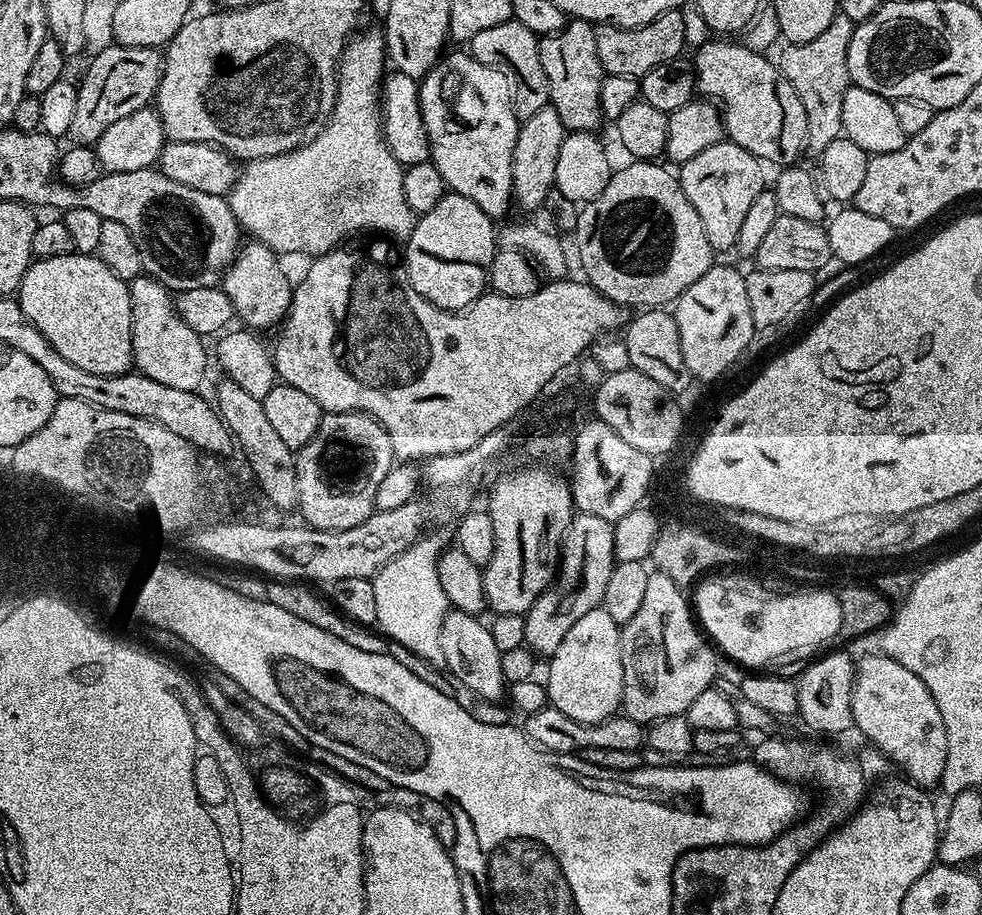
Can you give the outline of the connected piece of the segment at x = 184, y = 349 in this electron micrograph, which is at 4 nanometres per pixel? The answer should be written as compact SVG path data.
M141 274L130 281L132 293L132 359L135 371L143 372L146 378L162 382L162 386L171 386L174 390L200 392L203 389L204 375L208 372L210 352L204 349L205 341L182 319L176 310L173 293L165 284L160 284L153 276Z

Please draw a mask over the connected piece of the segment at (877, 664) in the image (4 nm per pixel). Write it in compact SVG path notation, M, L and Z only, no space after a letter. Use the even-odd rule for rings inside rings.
M883 654L862 657L856 664L856 684L852 687L852 723L855 731L860 731L861 734L868 739L867 743L871 745L871 747L881 750L895 767L897 764L897 766L905 772L901 773L903 773L911 783L925 790L932 790L932 787L935 789L937 785L939 785L942 774L946 770L946 726L942 726L942 714L938 714L938 706L934 702L930 690L926 690L926 682L922 682L922 678L918 678L918 674L913 674L910 670L906 670L906 666L894 662L894 658Z

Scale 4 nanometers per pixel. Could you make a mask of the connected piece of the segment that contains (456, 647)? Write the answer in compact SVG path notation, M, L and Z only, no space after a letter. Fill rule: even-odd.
M450 610L442 624L443 667L451 675L474 690L474 693L491 701L503 701L506 696L506 681L502 674L502 658L498 646L494 646L494 634L483 619L465 612Z

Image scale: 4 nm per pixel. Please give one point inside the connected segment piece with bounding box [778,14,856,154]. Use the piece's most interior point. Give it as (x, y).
(818, 70)

